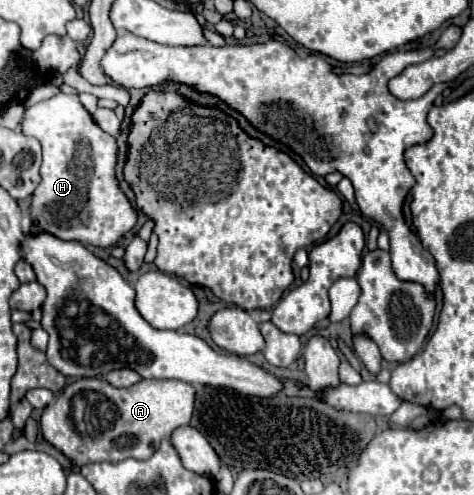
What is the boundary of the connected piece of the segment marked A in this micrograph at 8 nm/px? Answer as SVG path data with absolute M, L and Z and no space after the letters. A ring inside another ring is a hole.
M76 379L64 387L54 403L50 403L40 419L44 439L62 451L74 465L86 465L96 461L122 461L128 457L134 459L148 459L160 445L164 437L168 437L176 427L188 425L194 409L194 387L184 381L174 379L142 379L132 387L116 389L108 385L104 379ZM82 391L96 391L106 393L106 397L118 407L120 417L100 435L96 437L82 437L72 423L72 397Z

